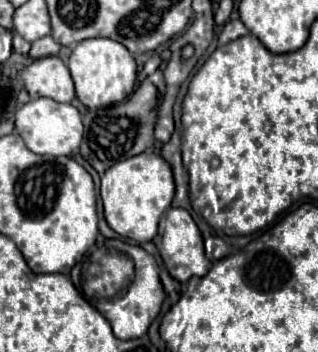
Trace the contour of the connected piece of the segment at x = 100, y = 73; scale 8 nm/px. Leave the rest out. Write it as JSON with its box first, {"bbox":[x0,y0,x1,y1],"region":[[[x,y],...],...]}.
{"bbox":[68,37,136,111],"region":[[[104,37],[80,41],[68,59],[68,69],[76,85],[76,97],[92,111],[120,103],[134,91],[136,61],[130,51],[118,41]]]}

